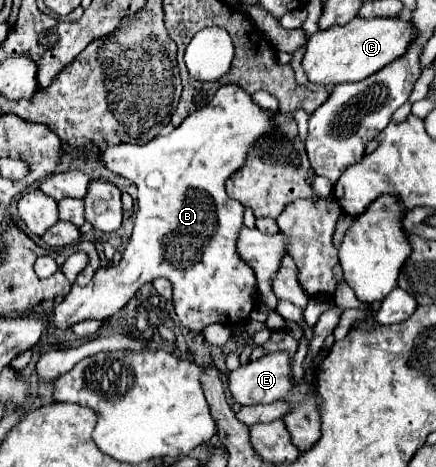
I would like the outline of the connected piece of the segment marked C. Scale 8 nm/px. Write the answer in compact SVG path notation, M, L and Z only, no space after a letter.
M354 17L346 25L334 25L332 29L316 31L308 43L306 53L302 57L302 69L312 83L320 85L338 85L348 81L362 81L388 65L390 61L398 59L412 41L412 27L396 19L360 19Z

